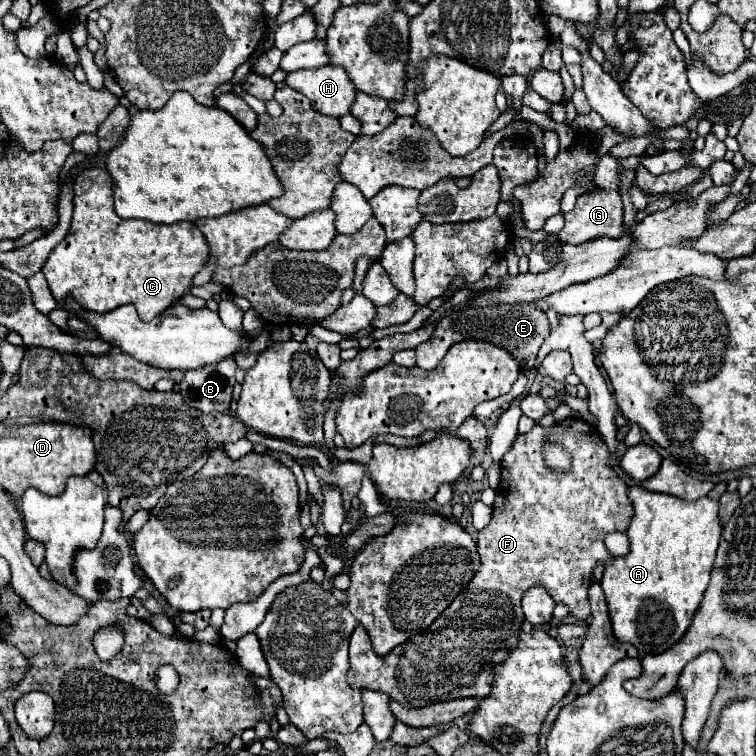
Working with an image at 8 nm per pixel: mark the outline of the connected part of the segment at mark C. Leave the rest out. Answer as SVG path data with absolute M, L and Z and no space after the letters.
M90 168L80 172L74 180L74 216L72 226L62 240L46 258L42 274L52 290L52 296L60 306L72 296L84 310L104 314L122 304L134 304L138 316L150 322L162 314L170 304L182 298L192 288L192 278L202 270L208 258L208 244L202 232L192 222L174 224L154 224L144 220L124 220L118 218L112 206L112 180L104 168Z

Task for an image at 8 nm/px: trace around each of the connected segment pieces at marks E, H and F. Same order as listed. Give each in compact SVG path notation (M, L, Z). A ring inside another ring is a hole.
M522 304L466 308L466 310L450 312L446 318L440 320L434 336L416 348L416 366L422 370L434 370L442 362L450 346L472 338L472 340L492 342L498 348L508 348L510 356L514 356L518 364L522 364L522 370L532 370L536 364L538 350L548 334L550 334L550 322L546 312L542 312L540 308L522 308Z
M322 66L316 70L296 70L284 80L296 92L302 92L316 112L340 118L350 112L356 88L340 66Z
M568 418L552 428L536 424L528 434L518 434L512 448L502 458L502 478L496 488L496 502L490 524L478 532L480 570L468 582L468 586L454 598L454 602L430 624L428 630L416 634L408 642L396 646L386 656L378 656L372 650L368 632L358 626L350 638L350 670L348 684L360 690L376 690L396 700L400 706L422 708L428 704L456 700L456 698L484 698L492 690L492 666L506 660L516 646L520 626L524 620L520 600L532 586L542 586L558 604L566 604L572 616L586 618L588 586L592 582L592 570L598 562L610 564L614 558L606 546L604 536L608 532L626 532L634 516L632 502L628 498L626 482L610 468L608 448L598 430L576 418ZM548 434L564 434L564 448L572 456L568 472L552 470L544 464L542 446Z

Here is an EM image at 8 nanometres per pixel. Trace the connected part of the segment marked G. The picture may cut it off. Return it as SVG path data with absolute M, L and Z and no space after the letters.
M596 188L592 192L586 192L578 198L576 208L568 214L564 214L564 228L558 232L558 238L564 244L584 244L586 240L592 240L594 236L610 236L610 238L618 238L622 236L622 196L618 190L604 190L604 188Z

